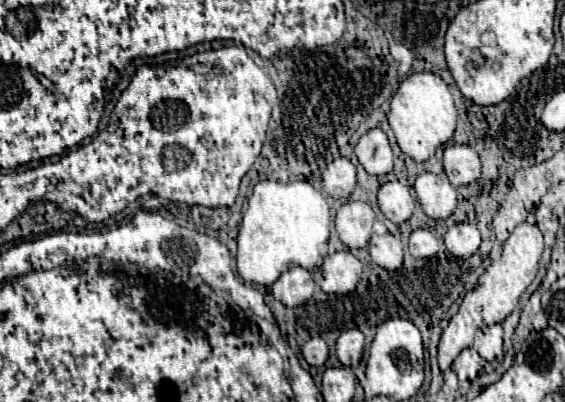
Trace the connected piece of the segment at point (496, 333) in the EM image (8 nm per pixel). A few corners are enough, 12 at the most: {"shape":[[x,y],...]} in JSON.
{"shape":[[482,327],[474,347],[486,361],[502,357],[502,327]]}

